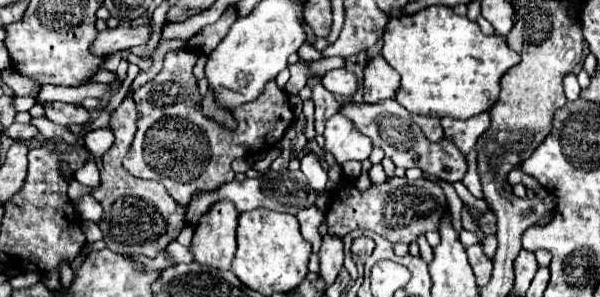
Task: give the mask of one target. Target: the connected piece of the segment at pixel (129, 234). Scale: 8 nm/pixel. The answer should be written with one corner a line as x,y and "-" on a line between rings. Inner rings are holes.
130,86
126,98
122,104
110,114
110,130
114,132
116,140
112,148
102,156
102,170
100,170
100,184
92,188
92,196
102,204
104,218
100,220
100,230
104,232
104,242
112,252
118,254
144,254
148,258
154,258
160,250
164,250
180,230
184,228
184,212
186,208
180,206
168,192
162,188
162,184
154,180
138,180
136,176
130,176
126,168
122,168
124,154
130,150
130,144
134,140
136,132
136,104
134,104
134,86

